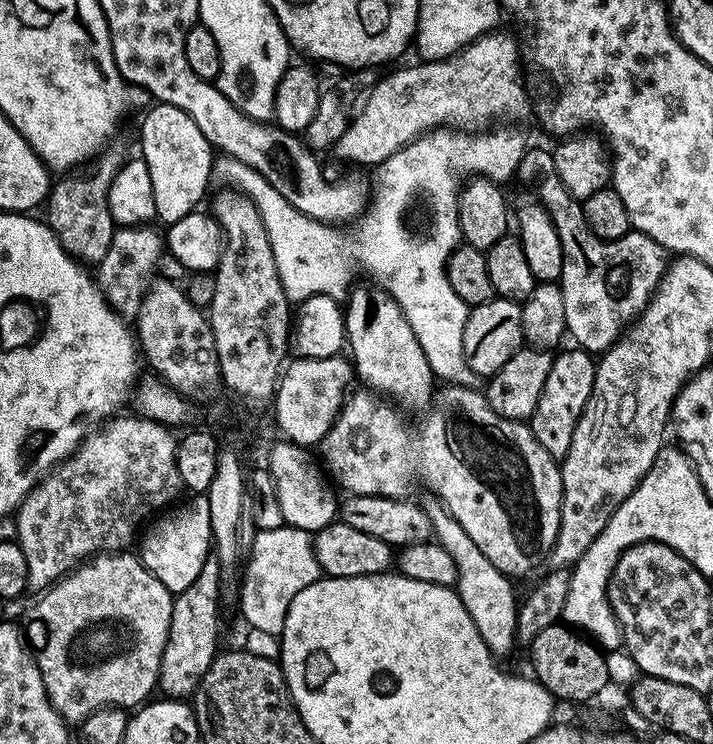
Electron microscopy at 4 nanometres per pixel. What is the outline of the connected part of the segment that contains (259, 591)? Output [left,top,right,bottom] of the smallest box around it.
[240,525,322,636]

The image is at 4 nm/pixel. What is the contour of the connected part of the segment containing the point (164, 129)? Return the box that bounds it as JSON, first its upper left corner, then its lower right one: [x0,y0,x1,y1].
[138,102,214,226]

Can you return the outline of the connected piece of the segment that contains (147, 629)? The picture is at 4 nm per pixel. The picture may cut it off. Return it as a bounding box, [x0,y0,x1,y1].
[26,550,174,725]

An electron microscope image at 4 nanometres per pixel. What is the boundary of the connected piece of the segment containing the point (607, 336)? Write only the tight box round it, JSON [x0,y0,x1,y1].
[518,147,670,354]

